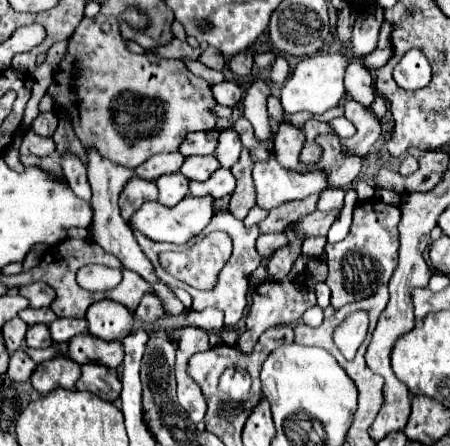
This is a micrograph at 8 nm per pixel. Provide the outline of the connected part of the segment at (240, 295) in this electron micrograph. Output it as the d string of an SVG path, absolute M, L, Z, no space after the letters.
M220 211L220 213L216 213L216 215L212 217L212 221L210 221L210 227L222 229L224 233L228 233L230 239L232 239L232 247L234 247L234 249L232 249L232 255L230 255L230 259L226 261L224 269L222 269L220 275L218 275L218 287L214 287L214 289L210 289L210 291L200 291L200 289L188 287L188 293L190 293L192 299L194 299L194 309L196 309L196 311L202 311L202 309L206 309L206 307L218 307L218 309L222 309L224 312L224 325L226 325L226 327L234 327L234 325L240 321L240 317L242 317L242 313L244 313L244 307L246 307L248 279L250 279L252 271L260 265L260 259L258 259L258 253L256 253L256 247L254 247L254 243L256 243L256 239L258 239L260 231L258 231L258 227L246 229L244 223L238 221L230 211Z

